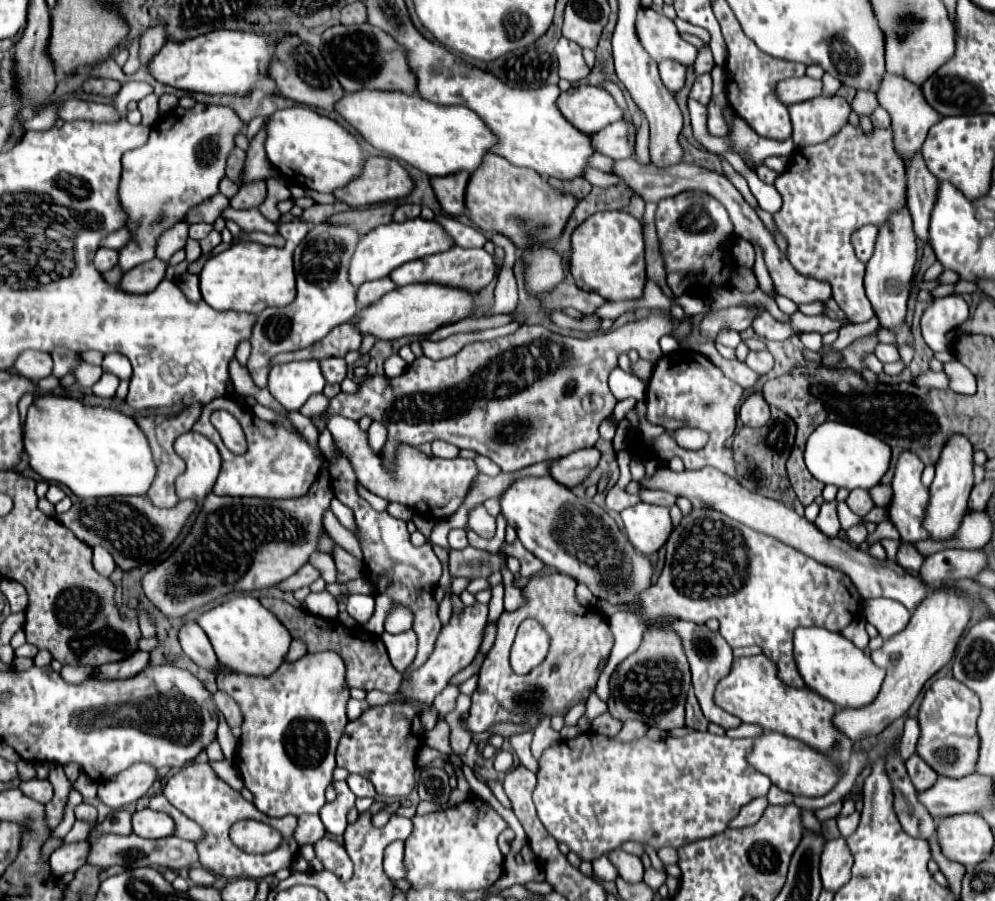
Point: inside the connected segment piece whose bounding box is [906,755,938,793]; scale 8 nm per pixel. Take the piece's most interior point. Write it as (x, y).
(923, 777)

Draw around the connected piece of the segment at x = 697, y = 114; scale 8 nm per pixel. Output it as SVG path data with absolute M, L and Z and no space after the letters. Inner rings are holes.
M688 99L688 109L692 117L692 129L694 137L708 149L708 151L734 151L744 161L750 163L750 169L756 171L764 163L766 157L772 155L792 155L796 151L792 139L788 141L770 141L766 137L760 137L754 133L754 129L748 127L748 123L742 117L734 114L732 117L732 131L726 137L712 137L706 129L706 123L702 117L706 117L706 107L694 99Z

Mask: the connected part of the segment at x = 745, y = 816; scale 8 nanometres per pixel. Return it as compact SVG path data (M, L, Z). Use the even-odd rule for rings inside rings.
M756 797L754 801L750 801L748 805L744 805L740 809L738 817L734 817L730 827L748 827L748 825L754 825L762 817L766 807L768 807L768 799L766 797Z

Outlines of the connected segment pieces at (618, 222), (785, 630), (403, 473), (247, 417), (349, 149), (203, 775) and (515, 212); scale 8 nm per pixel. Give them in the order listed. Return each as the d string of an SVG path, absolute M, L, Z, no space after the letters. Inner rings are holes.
M600 211L590 215L572 233L570 273L584 291L596 291L608 301L642 297L646 283L642 225L626 211Z
M692 509L688 517L682 517L682 523L672 531L666 543L666 565L658 577L658 581L642 593L642 607L636 613L620 611L610 617L610 629L614 635L614 647L610 651L610 661L604 673L598 679L596 693L608 701L610 689L610 673L616 669L620 661L624 661L630 653L634 653L642 641L642 633L646 631L644 621L654 619L658 615L676 615L678 619L686 619L698 625L704 625L708 619L718 619L720 635L726 643L736 647L758 645L762 653L776 665L778 677L792 687L804 687L804 681L796 669L796 661L792 657L792 635L796 627L824 627L830 631L842 631L848 627L860 609L860 593L844 573L814 561L812 557L800 553L798 549L770 537L762 535L740 521L726 517L714 509Z
M328 417L328 431L334 437L334 443L340 451L346 453L348 461L352 463L358 481L374 495L386 499L386 501L396 501L402 503L420 517L432 517L432 519L446 519L458 511L458 507L464 503L468 489L476 475L480 473L474 459L464 459L464 457L454 457L454 459L438 459L438 457L428 457L416 447L402 445L398 449L398 469L396 477L388 475L382 469L380 457L368 447L366 431L358 427L356 421L344 419L344 417Z
M218 397L218 399L210 401L210 405L206 405L202 409L200 419L194 423L194 431L208 437L222 455L222 471L214 485L216 495L292 499L292 497L302 497L318 477L320 459L316 457L316 451L306 443L306 439L300 433L286 431L284 427L258 419L250 409L242 409L230 397ZM212 409L224 409L238 419L238 423L242 425L246 439L248 439L248 451L244 455L234 455L224 447L218 431L210 423Z
M292 107L276 111L266 119L266 123L268 159L282 175L286 175L290 183L300 183L314 191L332 193L362 171L362 161L366 157L358 141L336 121L306 107Z
M190 763L184 769L180 769L178 773L174 773L164 791L162 791L168 801L182 811L188 819L196 821L200 827L204 827L204 843L196 843L196 851L200 857L200 865L204 865L204 869L222 875L222 877L252 877L252 879L262 879L266 875L276 873L282 867L290 867L290 863L294 861L296 853L298 853L298 845L292 839L292 831L296 827L296 817L294 815L286 815L280 819L268 817L264 813L260 813L250 801L246 801L238 791L234 791L228 783L224 783L214 769L208 763ZM240 819L258 819L262 823L268 823L272 827L276 827L280 833L284 833L284 845L280 849L276 849L274 853L266 853L266 855L250 855L250 853L242 853L228 837L230 825L234 825Z
M488 153L480 167L470 175L466 185L466 215L484 233L502 233L510 237L518 249L528 245L546 245L556 239L572 209L576 199L566 193L554 191L546 179L542 179L534 169L516 167L504 157ZM516 217L524 219L524 227L516 223Z

